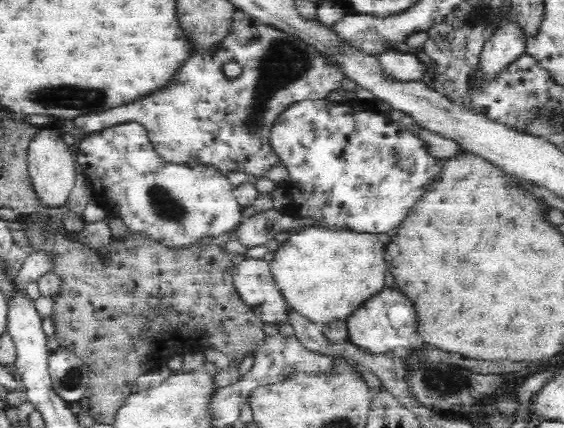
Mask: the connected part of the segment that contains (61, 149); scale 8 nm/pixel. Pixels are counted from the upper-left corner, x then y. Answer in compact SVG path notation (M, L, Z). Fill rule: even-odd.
M50 127L38 128L30 138L27 148L27 169L36 195L44 204L63 207L67 202L69 191L74 185L75 154L62 139L58 129Z

